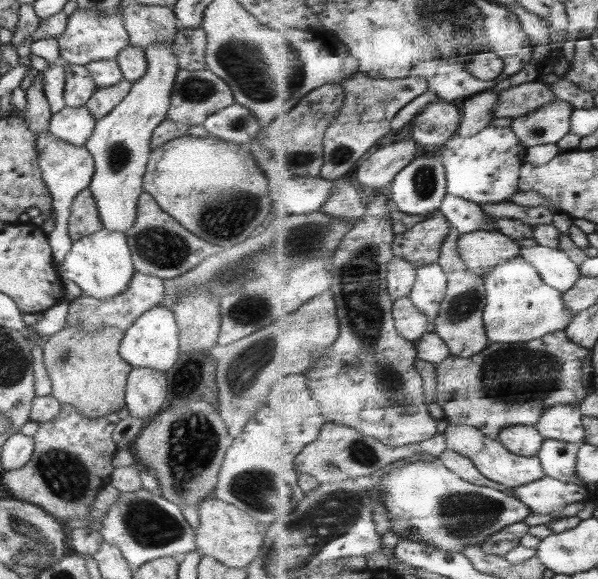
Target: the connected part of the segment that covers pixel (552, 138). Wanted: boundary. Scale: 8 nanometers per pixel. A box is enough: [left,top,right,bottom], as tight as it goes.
[512,99,574,147]

